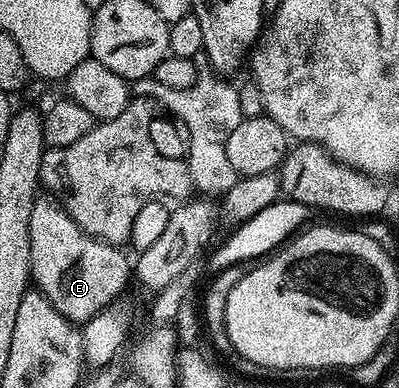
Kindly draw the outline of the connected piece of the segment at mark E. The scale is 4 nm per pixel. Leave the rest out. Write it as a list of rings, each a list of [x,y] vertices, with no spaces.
[[[36,199],[29,218],[31,279],[66,320],[82,326],[124,295],[127,283],[133,280],[133,264],[130,259],[127,261],[122,247],[90,236],[73,222],[58,200],[47,199]]]

